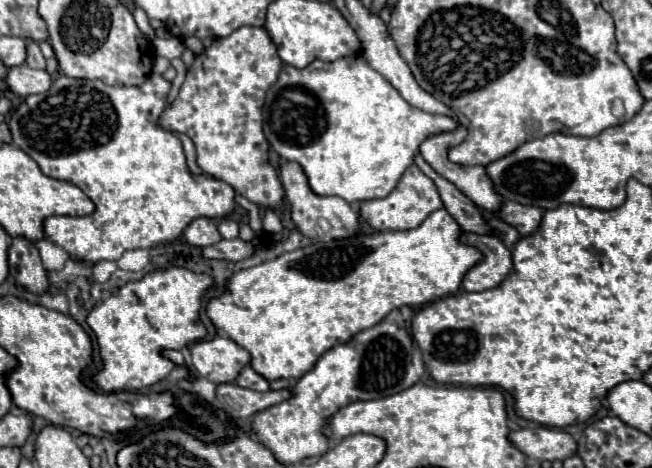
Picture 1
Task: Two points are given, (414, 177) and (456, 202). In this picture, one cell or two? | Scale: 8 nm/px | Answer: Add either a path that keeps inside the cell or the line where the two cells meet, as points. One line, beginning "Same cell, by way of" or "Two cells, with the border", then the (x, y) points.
Two cells, with the border (414, 163), (426, 176), (429, 176), (434, 181), (444, 207)

